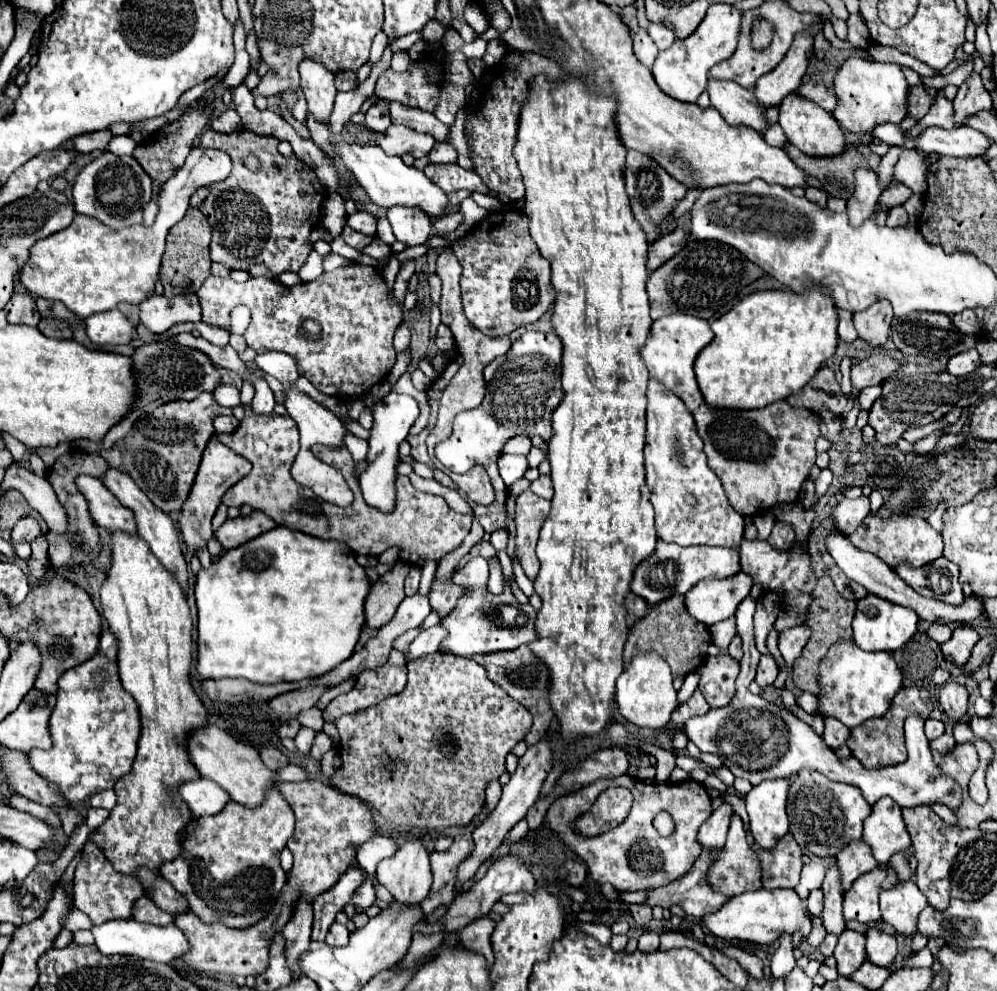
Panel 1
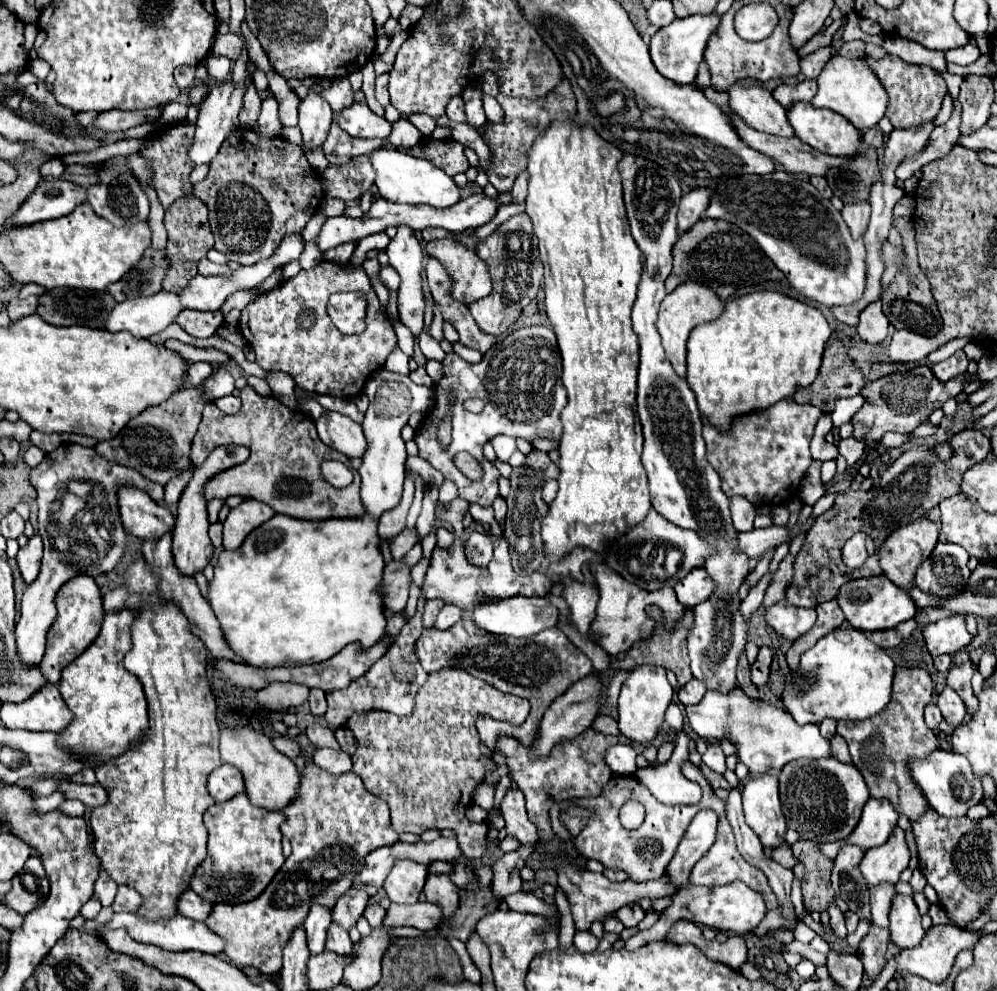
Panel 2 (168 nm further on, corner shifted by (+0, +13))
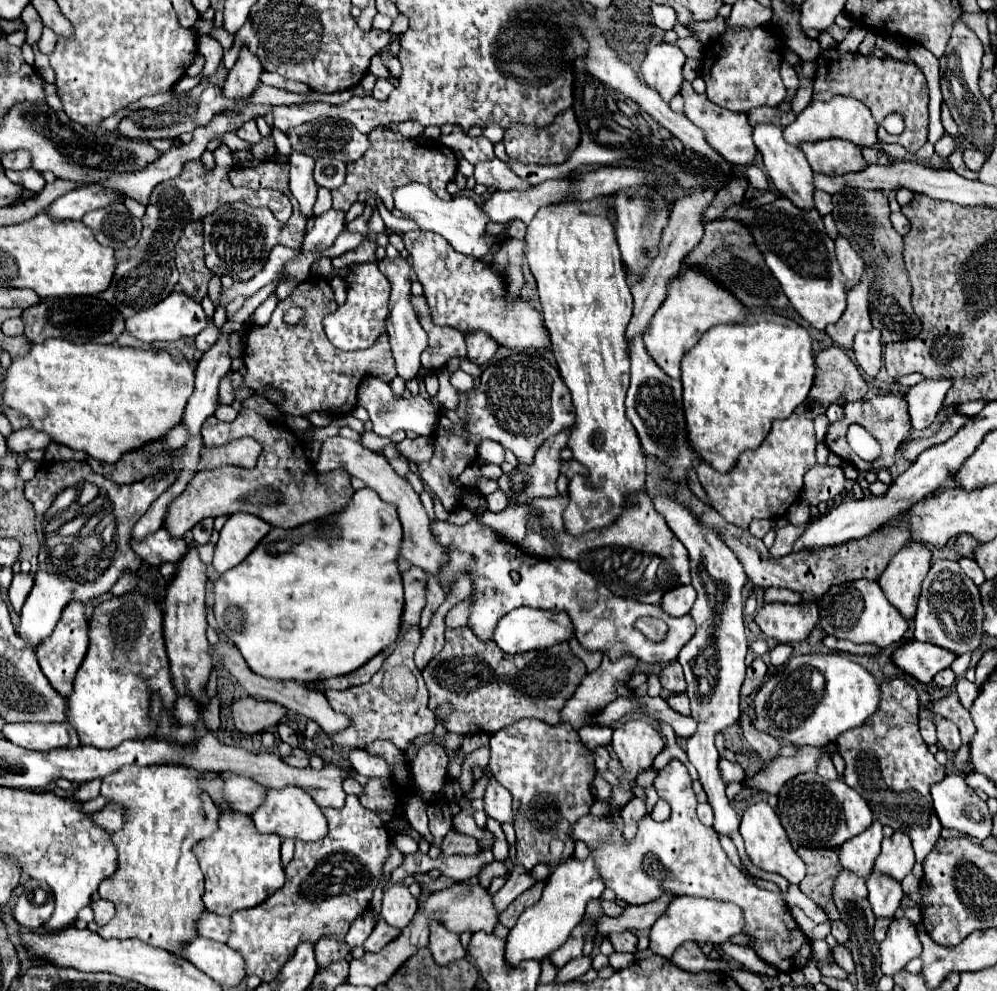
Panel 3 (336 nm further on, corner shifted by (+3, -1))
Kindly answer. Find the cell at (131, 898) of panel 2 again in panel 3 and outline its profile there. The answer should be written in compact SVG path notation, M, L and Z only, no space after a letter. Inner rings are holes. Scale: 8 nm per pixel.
M104 899L94 901L90 907L92 907L92 911L94 911L94 921L96 921L98 927L100 927L100 925L106 925L106 923L114 917L114 905L108 903L108 901L104 901Z

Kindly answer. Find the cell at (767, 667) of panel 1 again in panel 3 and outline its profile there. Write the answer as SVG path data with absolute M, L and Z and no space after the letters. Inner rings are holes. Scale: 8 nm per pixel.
M756 657L754 663L746 669L746 679L742 683L740 697L744 699L748 695L754 695L760 689L760 685L764 683L764 675L766 675L766 663L760 657Z

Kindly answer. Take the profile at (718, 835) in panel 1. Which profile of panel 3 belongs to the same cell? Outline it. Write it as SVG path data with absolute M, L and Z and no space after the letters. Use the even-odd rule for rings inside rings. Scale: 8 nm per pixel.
M670 893L662 895L660 899L648 903L648 905L638 905L638 907L624 907L622 915L618 917L604 917L598 923L598 933L602 937L608 937L610 933L616 931L644 931L654 925L654 921L666 911L668 901L672 899Z

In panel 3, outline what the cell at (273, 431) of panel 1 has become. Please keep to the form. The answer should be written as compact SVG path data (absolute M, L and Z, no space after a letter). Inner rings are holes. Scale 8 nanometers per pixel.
M242 407L232 423L218 421L214 415L210 415L202 425L202 439L206 447L224 445L246 435L256 439L264 447L258 465L254 469L218 467L212 471L198 471L188 481L186 491L182 491L180 497L172 499L168 507L168 515L164 517L164 529L170 535L184 537L186 531L190 531L198 521L206 517L234 515L240 511L252 513L270 523L272 527L290 529L340 511L354 493L350 485L350 475L344 469L336 469L326 475L316 473L314 467L308 463L298 437L282 423L268 421L254 409Z

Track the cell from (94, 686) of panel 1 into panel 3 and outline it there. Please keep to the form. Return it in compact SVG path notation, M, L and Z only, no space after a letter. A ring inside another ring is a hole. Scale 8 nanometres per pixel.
M126 593L116 599L98 603L88 621L90 645L86 657L74 679L74 693L68 697L68 723L78 731L78 737L84 745L92 745L98 749L114 749L126 739L144 739L156 731L156 723L150 717L150 691L158 693L164 707L172 707L176 701L176 691L172 685L170 663L164 647L162 627L164 615L162 609L156 607L146 595Z

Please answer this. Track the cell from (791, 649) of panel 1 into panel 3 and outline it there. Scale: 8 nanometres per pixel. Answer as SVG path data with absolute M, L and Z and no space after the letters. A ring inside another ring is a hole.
M802 601L796 605L788 603L764 603L754 615L754 621L766 637L782 643L796 643L810 635L818 625L816 603Z

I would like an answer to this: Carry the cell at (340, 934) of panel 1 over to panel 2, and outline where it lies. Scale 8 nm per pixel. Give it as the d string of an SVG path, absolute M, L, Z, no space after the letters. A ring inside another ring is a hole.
M331 923L329 931L327 931L327 949L337 953L337 955L345 955L345 953L351 953L351 939L349 939L349 933L341 927L341 925L335 925Z

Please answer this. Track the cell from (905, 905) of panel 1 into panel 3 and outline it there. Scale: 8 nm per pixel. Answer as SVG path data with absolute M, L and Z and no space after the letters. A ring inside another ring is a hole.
M904 917L892 921L886 933L886 939L880 943L882 971L884 975L894 975L906 967L906 963L922 953L914 925Z

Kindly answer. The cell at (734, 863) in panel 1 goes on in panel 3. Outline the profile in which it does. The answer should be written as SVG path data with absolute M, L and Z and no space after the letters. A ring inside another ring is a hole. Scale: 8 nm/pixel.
M672 759L658 771L654 786L660 798L670 804L672 813L662 823L644 817L638 823L638 835L632 843L624 841L620 821L610 823L602 817L586 815L574 825L574 839L586 841L588 847L602 843L596 847L594 855L606 887L616 893L616 899L630 905L650 903L664 893L736 903L744 911L745 925L741 933L752 939L748 947L752 947L762 961L776 967L778 971L792 973L802 969L808 959L812 959L812 945L808 937L802 933L790 909L784 905L782 895L748 883L744 873L736 869L726 857L718 843L716 831L700 823L696 817L696 795L692 791L692 779L686 767L678 759Z

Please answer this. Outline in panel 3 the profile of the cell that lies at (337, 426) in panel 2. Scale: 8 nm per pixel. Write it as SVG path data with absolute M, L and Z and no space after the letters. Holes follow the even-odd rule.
M336 435L336 437L328 437L322 443L320 459L316 461L314 469L320 471L320 473L328 473L328 471L334 471L334 469L344 469L352 477L362 479L366 483L366 487L374 489L380 495L382 501L394 503L396 509L398 509L402 527L404 527L404 541L402 541L402 551L400 551L402 557L406 557L412 565L422 567L428 575L432 575L440 581L440 567L444 567L444 563L448 561L448 553L444 551L444 547L440 547L440 543L436 543L436 537L432 535L432 529L430 529L430 519L424 511L424 505L422 505L418 493L410 487L410 483L404 477L400 477L390 467L390 463L386 461L384 455L366 449L356 441L350 441L350 439L344 439L340 435Z

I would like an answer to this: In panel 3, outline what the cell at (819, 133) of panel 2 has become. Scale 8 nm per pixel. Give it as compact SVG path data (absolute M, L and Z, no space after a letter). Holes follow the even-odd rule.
M842 139L802 143L802 151L812 171L820 171L824 175L846 175L868 167L862 159L862 149Z

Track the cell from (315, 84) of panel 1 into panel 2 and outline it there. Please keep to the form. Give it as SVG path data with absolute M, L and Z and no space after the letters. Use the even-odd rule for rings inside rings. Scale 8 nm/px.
M317 79L311 83L309 95L299 103L299 129L303 133L303 143L309 149L323 145L331 127L333 113L329 103L321 97L321 91L323 85L321 79Z

